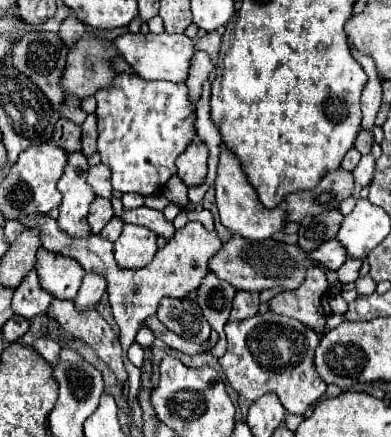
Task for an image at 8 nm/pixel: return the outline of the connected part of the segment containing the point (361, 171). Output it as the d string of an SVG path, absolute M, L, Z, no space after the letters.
M371 154L363 156L361 162L357 164L357 168L353 170L353 174L355 174L355 190L353 190L353 198L359 198L359 190L371 182L371 178L373 178L373 168L375 168L373 156L371 156Z

